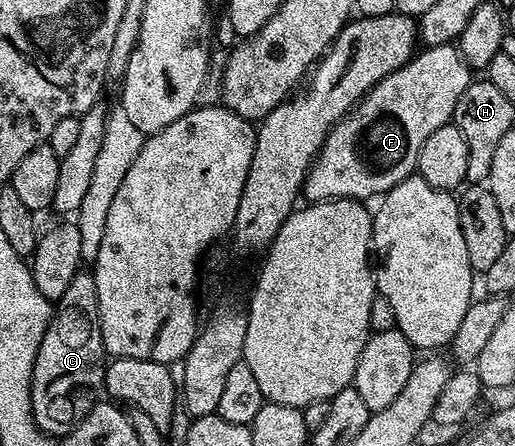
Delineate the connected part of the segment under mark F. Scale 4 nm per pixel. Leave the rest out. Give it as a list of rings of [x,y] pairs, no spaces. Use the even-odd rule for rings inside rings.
[[[455,44],[421,48],[411,61],[381,79],[362,100],[352,106],[352,110],[337,125],[332,127],[324,146],[308,170],[308,176],[304,178],[303,200],[311,203],[332,201],[336,197],[376,199],[389,193],[395,185],[417,172],[422,143],[426,143],[426,139],[430,139],[430,135],[438,131],[438,127],[451,122],[458,98],[473,80],[473,70],[464,62],[464,57]]]

